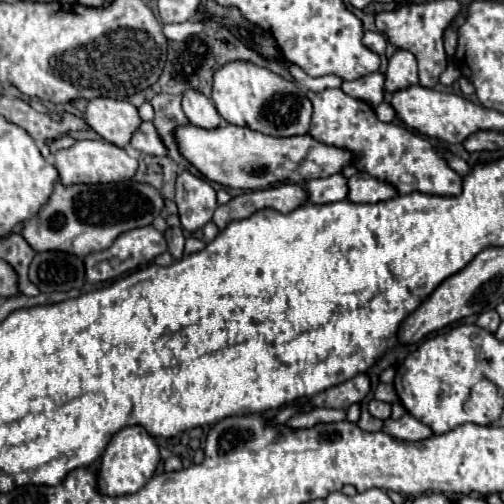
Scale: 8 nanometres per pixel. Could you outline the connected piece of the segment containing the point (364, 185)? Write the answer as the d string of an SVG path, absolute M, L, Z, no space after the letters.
M358 173L348 181L348 197L354 203L378 203L388 201L390 197L398 197L396 189L390 189L386 181L374 181L374 177L368 173Z

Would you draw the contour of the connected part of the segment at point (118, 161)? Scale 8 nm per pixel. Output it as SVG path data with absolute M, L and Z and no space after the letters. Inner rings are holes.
M84 139L84 141L76 141L70 149L56 151L54 153L54 167L60 173L62 185L78 185L78 183L96 185L96 183L130 179L138 169L138 161L132 159L124 149L120 149L116 145L110 145L108 141Z

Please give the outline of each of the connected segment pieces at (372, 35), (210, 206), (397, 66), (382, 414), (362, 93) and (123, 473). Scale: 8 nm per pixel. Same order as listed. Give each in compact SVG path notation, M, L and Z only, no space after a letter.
M366 31L366 35L364 35L364 45L366 45L368 49L372 49L374 53L378 53L378 55L384 55L384 53L386 53L386 39L382 37L382 33Z
M184 171L176 179L176 205L182 227L194 233L212 221L214 209L218 207L216 191L202 177Z
M398 49L388 61L386 93L398 91L398 89L406 89L406 87L416 85L416 83L418 83L416 57L410 51L406 51L406 49Z
M372 399L370 403L368 403L368 409L370 409L370 415L372 417L378 417L378 419L388 419L390 417L390 403L382 403L382 401L376 401L376 399Z
M370 73L356 81L344 81L340 89L344 93L350 93L350 97L358 97L360 101L366 101L370 107L376 107L378 103L384 101L384 75Z
M140 425L124 427L118 433L114 433L114 437L110 439L110 443L102 455L96 489L98 489L98 493L112 495L112 497L136 493L154 475L158 463L160 463L160 453L158 453L156 441L146 433L146 429Z

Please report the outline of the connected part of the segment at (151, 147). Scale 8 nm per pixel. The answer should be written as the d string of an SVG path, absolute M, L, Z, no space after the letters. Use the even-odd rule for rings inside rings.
M142 123L138 135L144 135L144 137L142 139L138 137L138 143L134 139L132 147L138 147L138 151L144 151L148 155L168 155L168 149L162 137L158 137L158 129L154 129L152 123Z

